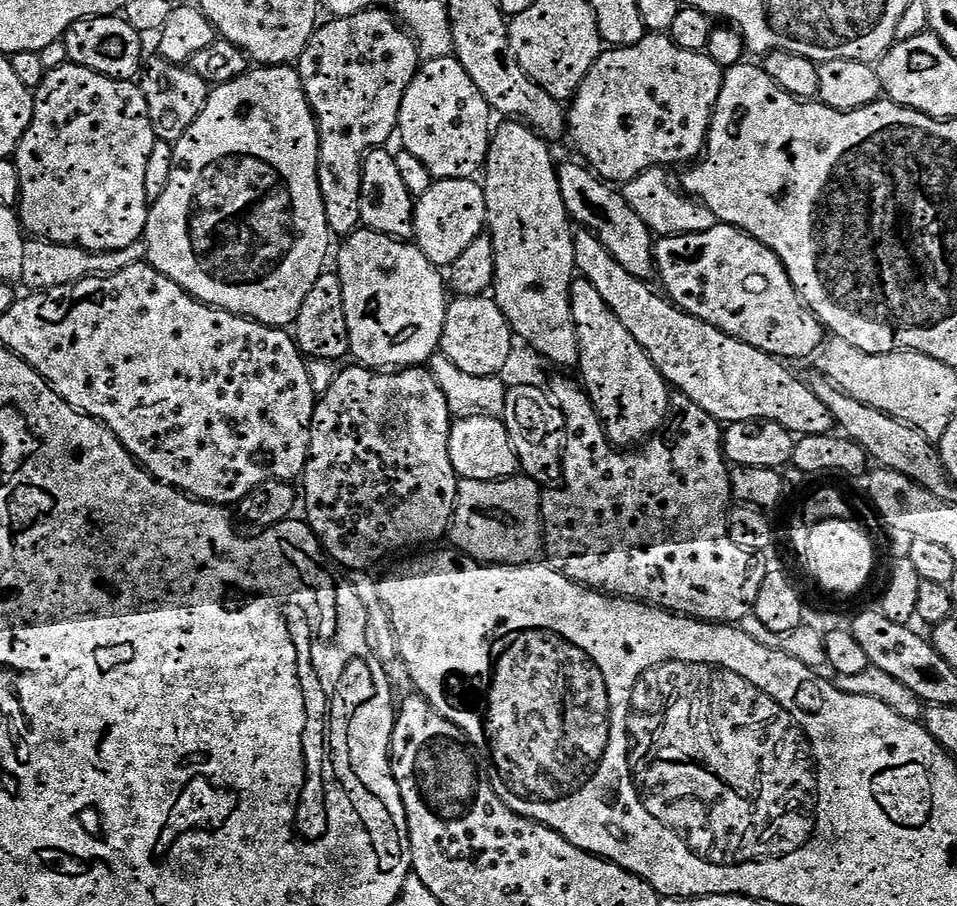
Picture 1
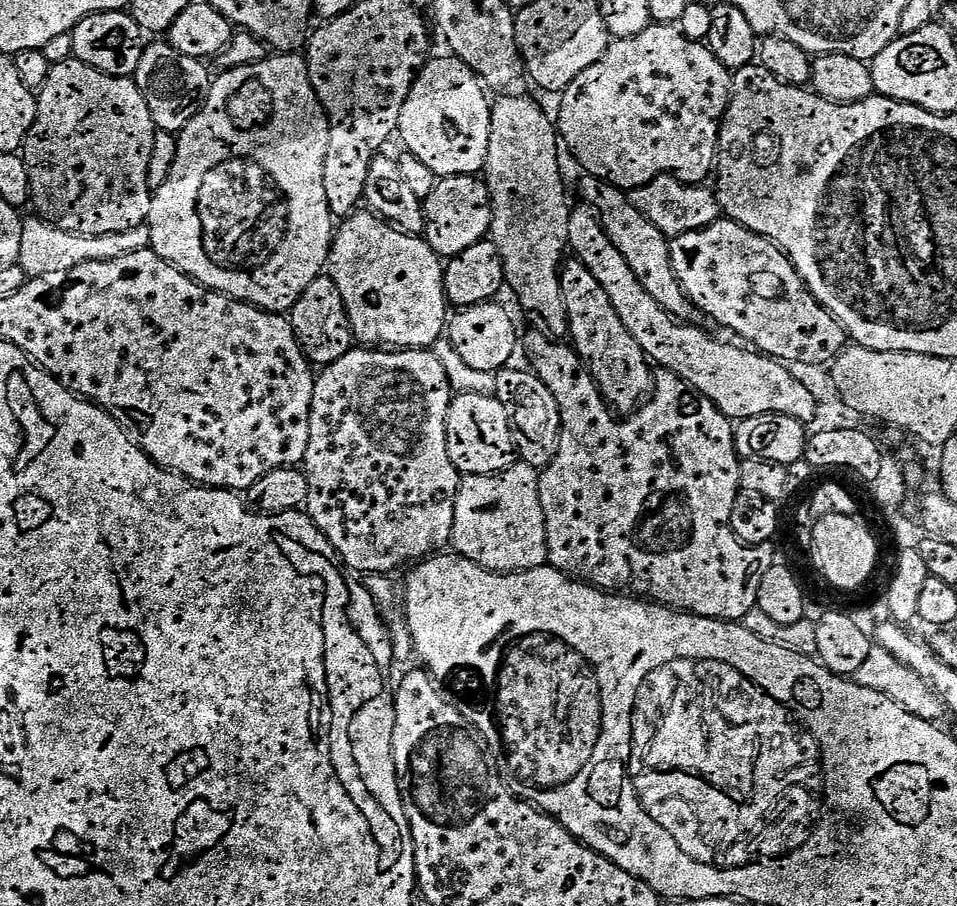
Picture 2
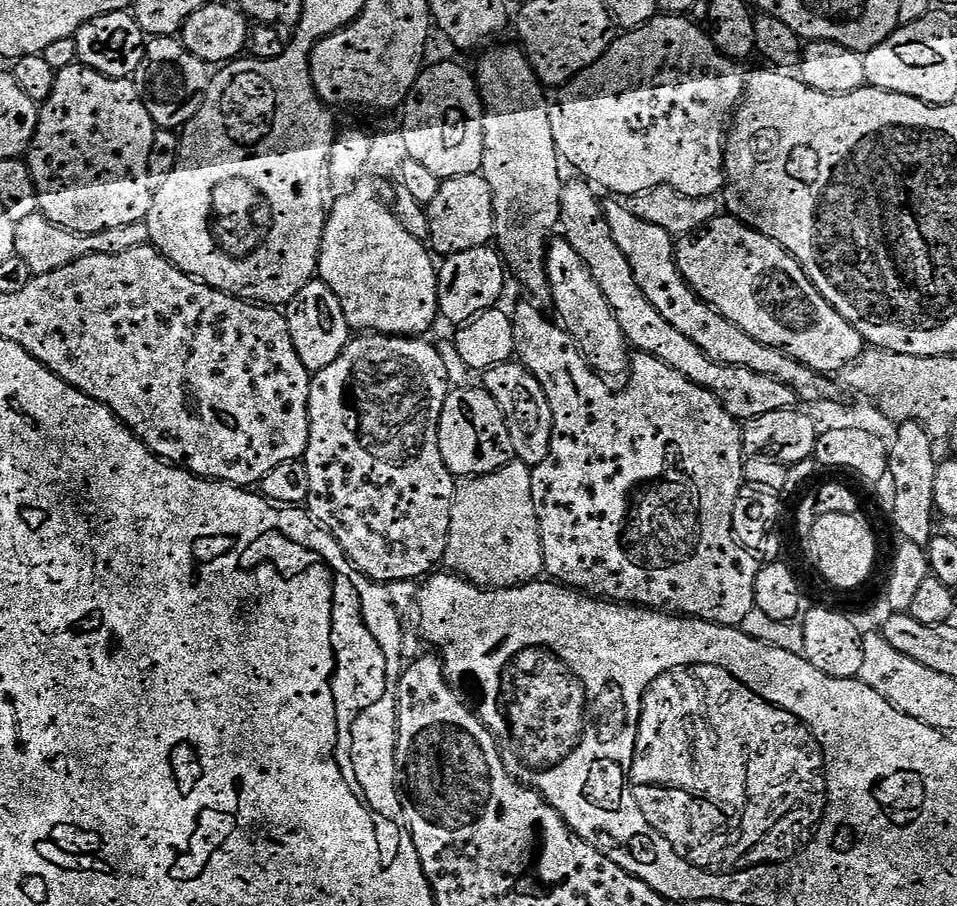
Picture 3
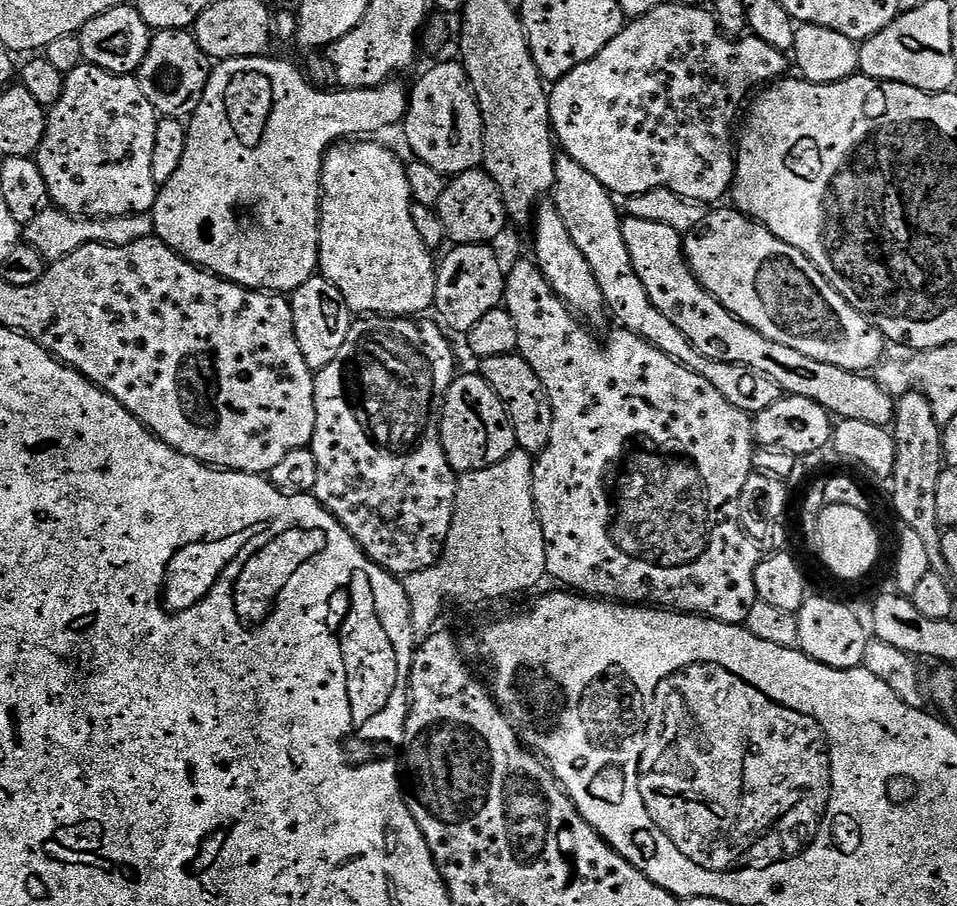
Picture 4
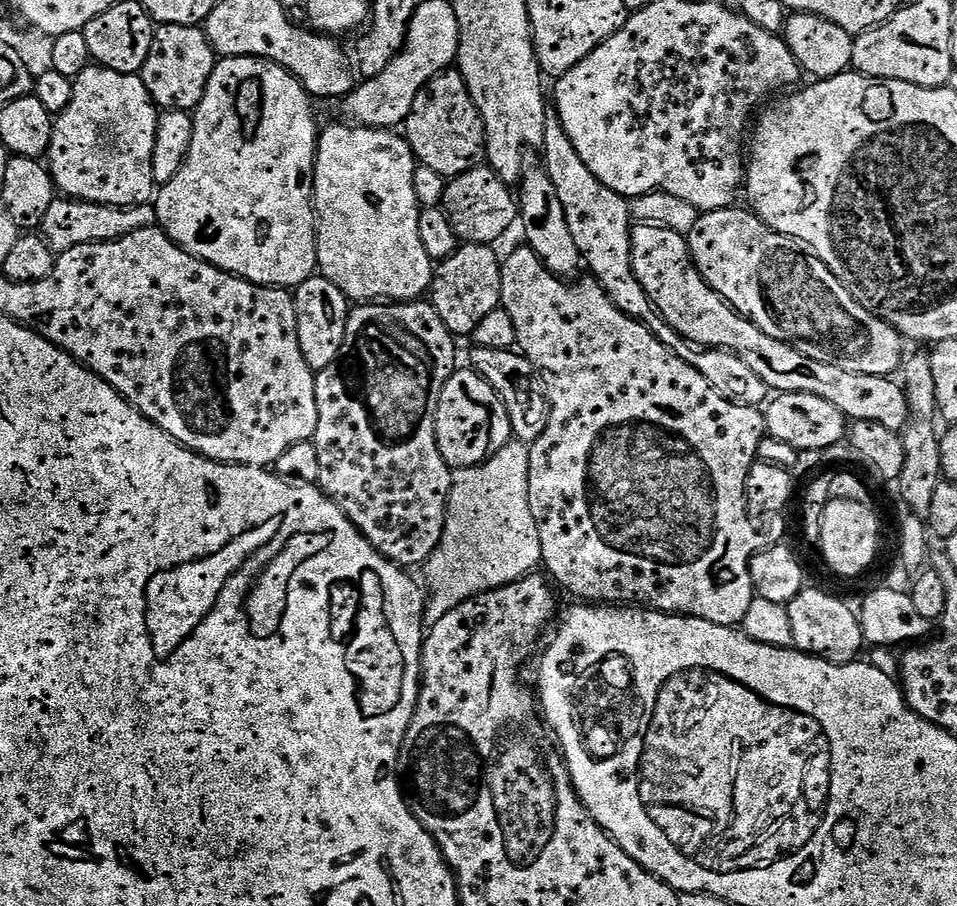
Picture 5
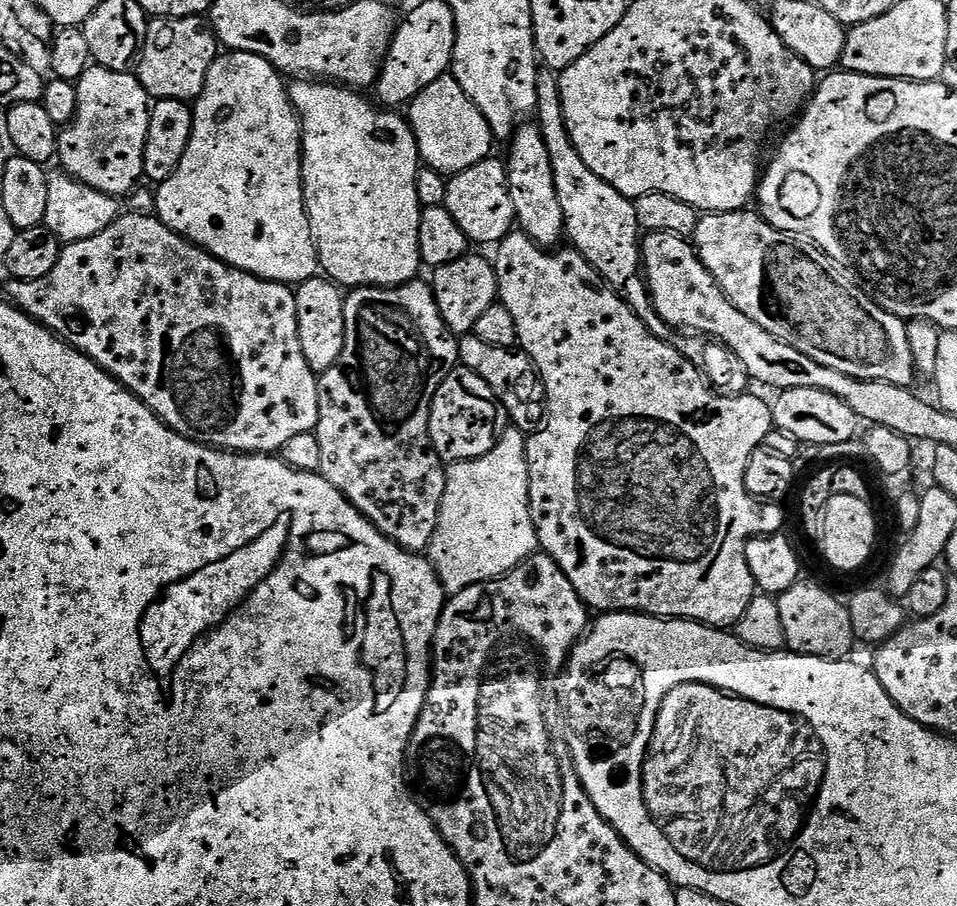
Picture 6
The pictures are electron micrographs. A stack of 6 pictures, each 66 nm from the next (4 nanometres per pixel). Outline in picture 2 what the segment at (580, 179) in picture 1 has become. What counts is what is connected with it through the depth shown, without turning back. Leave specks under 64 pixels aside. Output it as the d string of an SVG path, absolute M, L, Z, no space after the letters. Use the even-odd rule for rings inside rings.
M585 175L583 179L580 196L584 200L581 201L600 217L610 242L618 246L618 254L626 258L626 266L634 270L634 278L642 282L646 294L650 294L650 298L654 298L654 302L658 302L658 306L662 306L662 310L669 312L675 320L696 322L696 319L701 319L702 313L692 305L692 300L684 293L678 278L672 273L668 249L670 240L667 236L632 205L625 189L615 188L613 184L607 184L596 176Z

